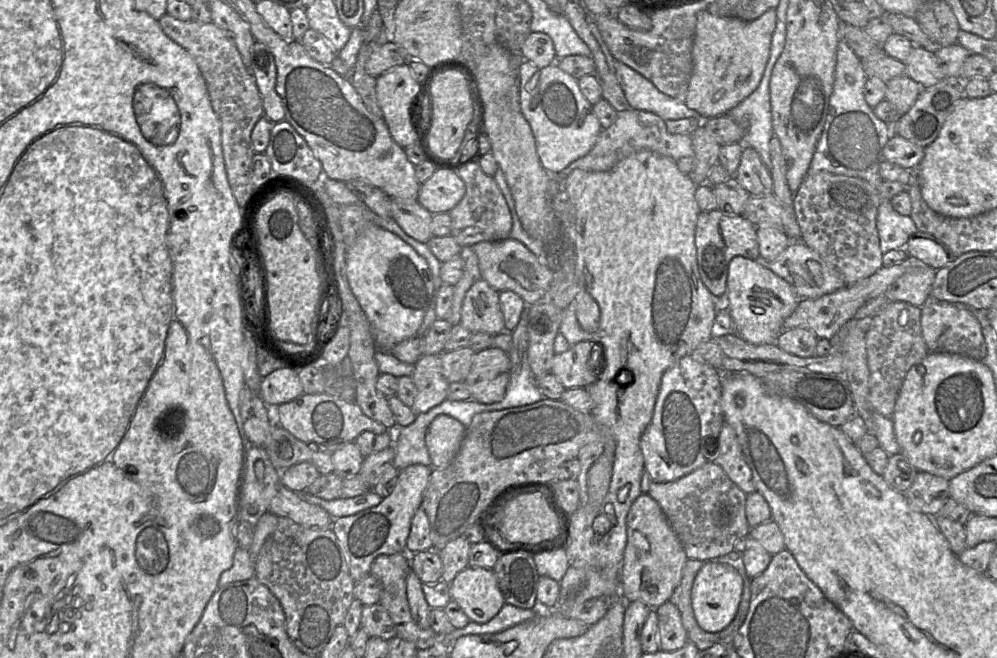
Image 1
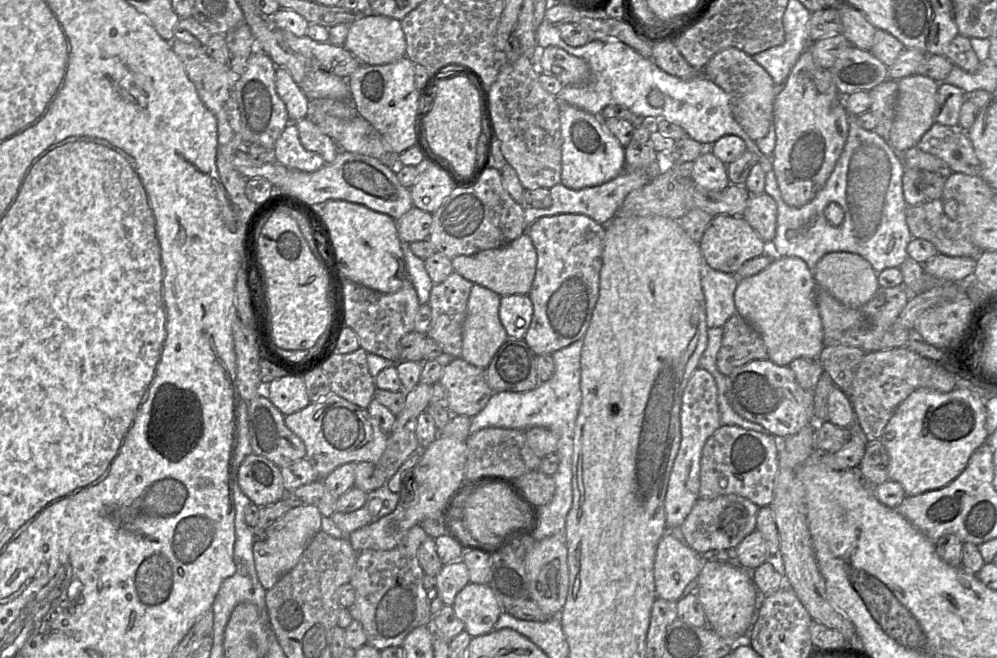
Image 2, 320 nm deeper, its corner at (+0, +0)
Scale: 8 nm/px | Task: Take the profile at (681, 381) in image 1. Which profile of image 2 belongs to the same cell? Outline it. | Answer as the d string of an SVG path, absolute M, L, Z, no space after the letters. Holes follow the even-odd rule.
M698 367L690 377L681 399L681 441L664 499L667 529L680 527L699 498L702 450L707 439L720 426L715 379L707 370Z

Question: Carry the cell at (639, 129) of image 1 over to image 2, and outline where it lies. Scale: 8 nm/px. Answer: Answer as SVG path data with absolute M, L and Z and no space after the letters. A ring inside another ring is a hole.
M623 171L614 179L594 187L573 190L561 183L550 188L552 205L546 209L524 207L526 233L537 219L558 214L582 214L601 225L607 225L619 212L625 197L633 190L648 184L652 179L644 171Z

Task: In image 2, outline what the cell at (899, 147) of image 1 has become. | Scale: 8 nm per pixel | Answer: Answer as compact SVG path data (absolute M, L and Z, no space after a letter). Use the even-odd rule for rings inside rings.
M935 122L923 134L916 147L946 162L953 172L961 172L972 176L981 175L981 164L975 154L973 145L966 132L959 127L949 127Z

